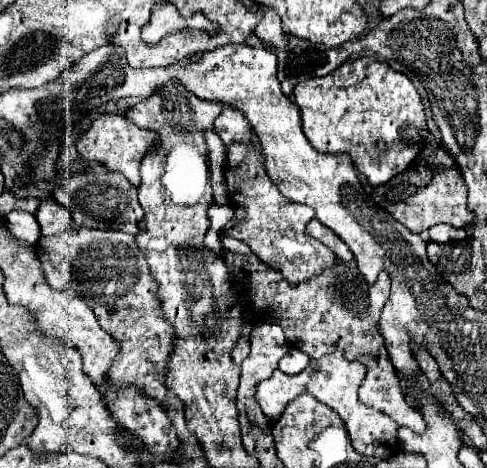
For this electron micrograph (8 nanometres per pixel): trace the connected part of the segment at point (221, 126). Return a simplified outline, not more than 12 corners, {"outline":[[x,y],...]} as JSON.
{"outline":[[223,106],[215,132],[227,146],[253,142],[253,130],[239,110]]}

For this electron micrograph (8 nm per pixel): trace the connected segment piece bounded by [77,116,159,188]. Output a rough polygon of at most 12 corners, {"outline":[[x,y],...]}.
{"outline":[[101,116],[79,138],[85,162],[125,174],[159,138],[121,116]]}

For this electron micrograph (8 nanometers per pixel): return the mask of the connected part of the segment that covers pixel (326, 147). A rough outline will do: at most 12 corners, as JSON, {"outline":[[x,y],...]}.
{"outline":[[345,62],[293,90],[303,134],[371,186],[429,134],[413,82]]}

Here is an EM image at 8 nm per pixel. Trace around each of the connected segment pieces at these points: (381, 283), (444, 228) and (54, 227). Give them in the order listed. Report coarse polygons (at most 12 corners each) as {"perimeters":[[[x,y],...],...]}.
{"perimeters":[[[253,254],[255,316],[311,360],[365,364],[367,398],[425,432],[407,404],[379,314],[389,276],[369,286],[337,262],[293,286]],[[447,224],[429,229],[429,238],[435,242],[463,240],[467,234]],[[55,198],[41,202],[35,214],[41,236],[61,234],[71,214]]]}

